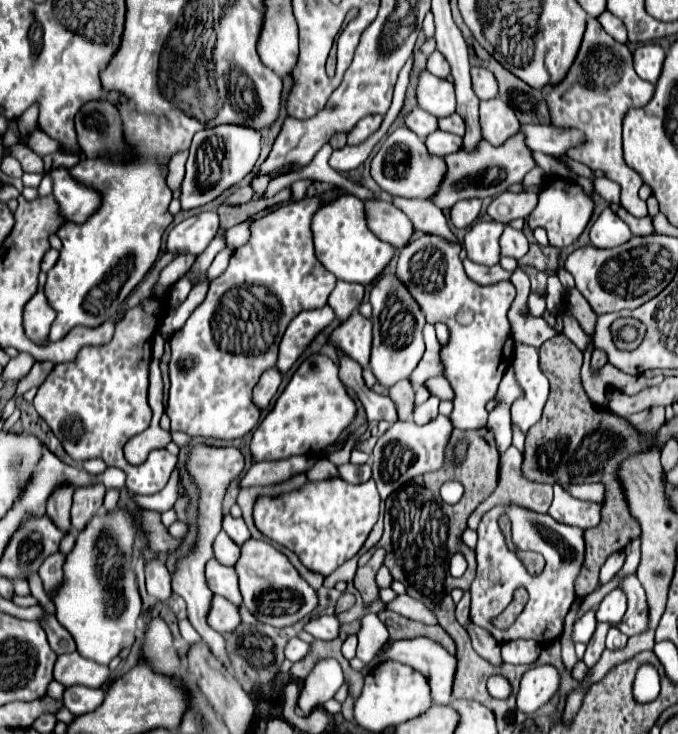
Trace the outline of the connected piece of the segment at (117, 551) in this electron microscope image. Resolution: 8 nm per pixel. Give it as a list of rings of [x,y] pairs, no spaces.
[[[124,510],[110,512],[110,514],[96,514],[90,520],[90,524],[80,532],[74,550],[66,556],[64,584],[54,596],[56,618],[74,636],[78,652],[90,660],[96,660],[102,666],[108,666],[114,656],[118,656],[124,648],[130,648],[136,640],[136,620],[142,610],[136,576],[134,576],[134,570],[130,570],[132,544],[136,536],[138,536],[138,522],[134,514]]]

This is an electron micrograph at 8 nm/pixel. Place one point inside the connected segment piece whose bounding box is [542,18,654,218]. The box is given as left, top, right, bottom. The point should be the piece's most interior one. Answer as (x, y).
(601, 86)

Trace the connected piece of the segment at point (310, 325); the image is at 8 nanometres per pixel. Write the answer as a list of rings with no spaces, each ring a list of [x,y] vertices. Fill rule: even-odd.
[[[330,306],[314,308],[300,312],[284,332],[284,338],[280,342],[280,352],[276,360],[278,372],[288,372],[290,366],[296,362],[296,358],[304,352],[304,348],[314,340],[314,336],[326,328],[334,320],[334,310]]]

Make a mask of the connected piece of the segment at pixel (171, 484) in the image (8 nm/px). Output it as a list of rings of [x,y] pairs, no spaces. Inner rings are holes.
[[[175,468],[164,490],[151,496],[132,495],[132,499],[139,506],[148,510],[157,511],[160,514],[168,511],[173,508],[177,500],[178,475],[179,468]]]

